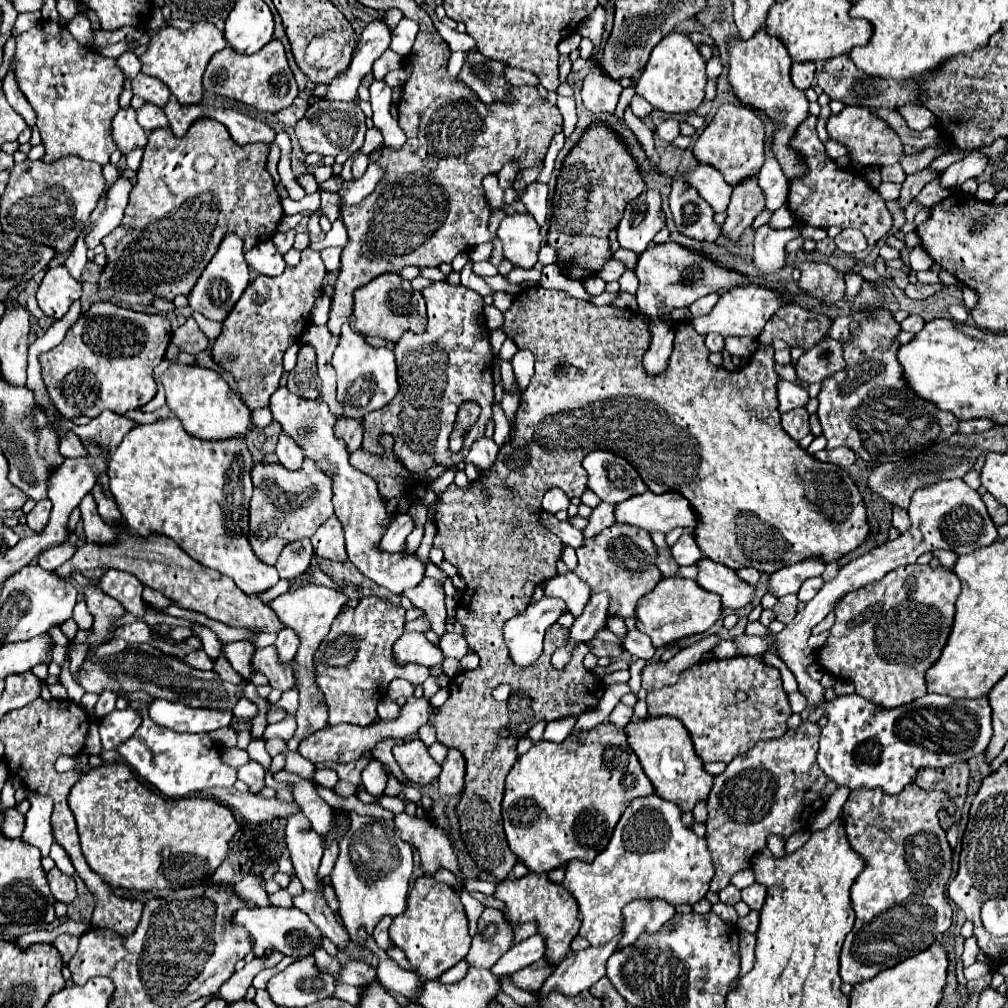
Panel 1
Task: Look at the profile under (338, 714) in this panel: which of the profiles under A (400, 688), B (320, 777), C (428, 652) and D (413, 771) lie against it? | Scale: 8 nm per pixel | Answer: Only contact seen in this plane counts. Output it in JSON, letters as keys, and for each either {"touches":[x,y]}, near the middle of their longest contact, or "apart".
{"A":{"touches":[401,678]},"B":"apart","C":{"touches":[405,662]},"D":"apart"}

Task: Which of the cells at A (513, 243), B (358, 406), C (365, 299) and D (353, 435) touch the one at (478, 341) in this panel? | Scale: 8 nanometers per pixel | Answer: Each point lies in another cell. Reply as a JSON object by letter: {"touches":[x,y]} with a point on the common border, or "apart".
{"A":"apart","B":{"touches":[397,381]},"C":{"touches":[425,322]},"D":{"touches":[363,431]}}

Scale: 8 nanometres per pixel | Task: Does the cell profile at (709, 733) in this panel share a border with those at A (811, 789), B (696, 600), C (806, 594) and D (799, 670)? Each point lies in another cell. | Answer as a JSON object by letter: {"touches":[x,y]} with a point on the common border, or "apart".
{"A":{"touches":[755,744]},"B":"apart","C":"apart","D":{"touches":[748,655]}}

